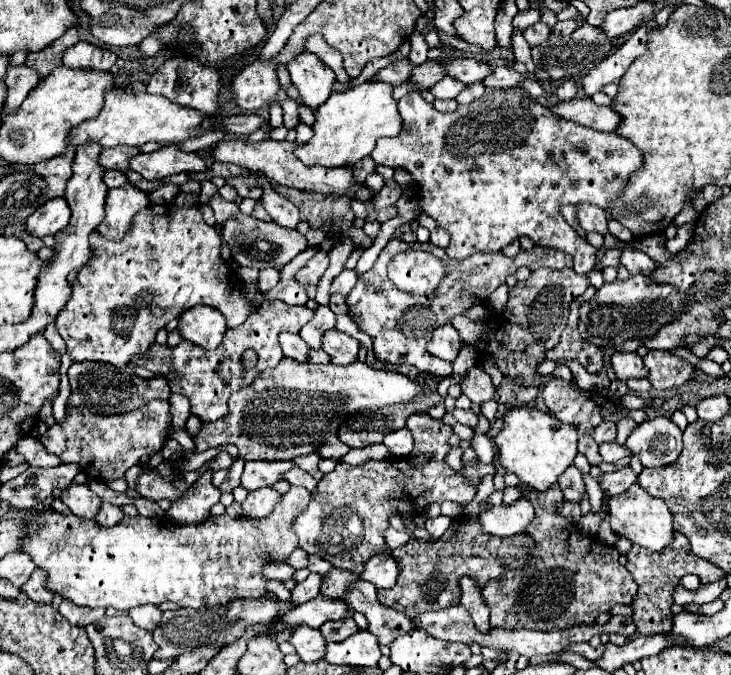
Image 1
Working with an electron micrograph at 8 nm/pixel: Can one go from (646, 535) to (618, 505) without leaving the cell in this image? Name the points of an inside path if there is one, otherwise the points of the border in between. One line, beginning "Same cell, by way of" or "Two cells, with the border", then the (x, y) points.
Same cell, by way of (648, 532)

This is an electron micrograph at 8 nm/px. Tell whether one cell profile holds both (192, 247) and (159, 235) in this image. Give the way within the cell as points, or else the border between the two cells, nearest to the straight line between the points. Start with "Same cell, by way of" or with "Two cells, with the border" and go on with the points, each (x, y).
Same cell, by way of (176, 238)

